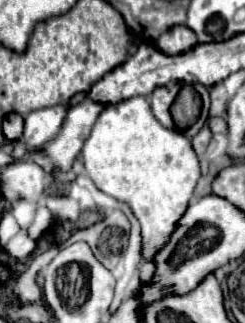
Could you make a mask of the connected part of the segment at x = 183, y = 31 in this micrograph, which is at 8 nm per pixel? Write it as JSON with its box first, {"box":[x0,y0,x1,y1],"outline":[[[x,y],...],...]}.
{"box":[157,25,197,55],"outline":[[[177,25],[171,27],[169,31],[165,31],[159,39],[157,39],[157,47],[165,53],[165,55],[179,55],[189,51],[191,47],[195,47],[197,35],[193,35],[193,31],[189,31],[187,25]]]}

